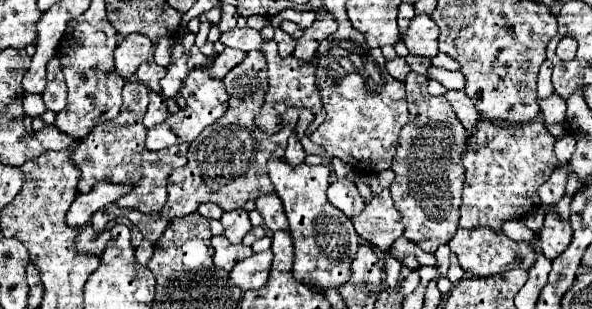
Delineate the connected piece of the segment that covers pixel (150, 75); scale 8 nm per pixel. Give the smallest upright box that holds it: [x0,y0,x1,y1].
[135,62,165,94]

